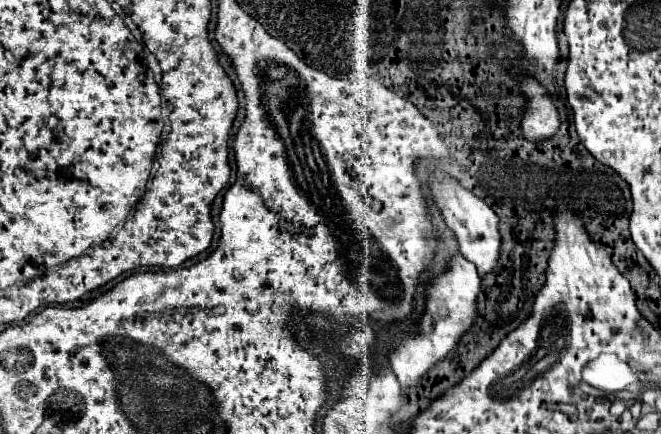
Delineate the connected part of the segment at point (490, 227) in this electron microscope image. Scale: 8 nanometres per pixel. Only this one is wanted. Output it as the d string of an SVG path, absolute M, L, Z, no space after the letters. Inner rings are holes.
M432 172L430 186L432 186L432 194L436 198L436 204L442 212L442 216L446 218L446 224L454 230L454 234L458 238L462 256L468 262L476 264L480 278L486 278L486 274L490 274L498 268L498 260L500 260L500 244L502 244L502 236L500 236L500 228L498 228L500 218L484 200L480 200L472 192L464 190L454 178L450 178L444 172Z

